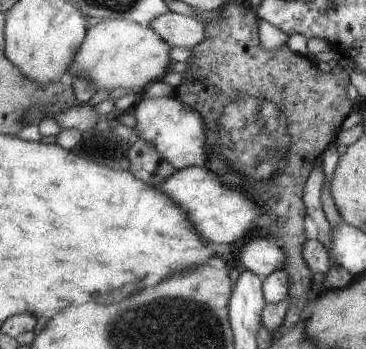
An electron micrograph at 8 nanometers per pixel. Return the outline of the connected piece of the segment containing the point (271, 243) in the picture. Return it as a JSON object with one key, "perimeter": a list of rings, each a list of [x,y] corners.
{"perimeter":[[[259,235],[255,239],[247,239],[239,245],[236,252],[239,255],[238,264],[262,279],[275,270],[283,269],[286,261],[284,247],[279,240],[270,235],[261,239]]]}

